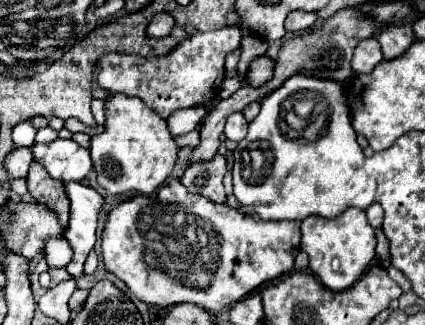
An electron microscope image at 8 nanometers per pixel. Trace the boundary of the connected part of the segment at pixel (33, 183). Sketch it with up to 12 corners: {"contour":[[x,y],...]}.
{"contour":[[37,161],[29,167],[27,187],[43,203],[69,221],[65,185]]}

